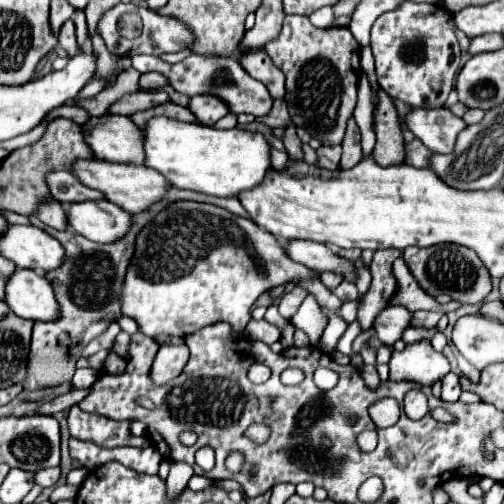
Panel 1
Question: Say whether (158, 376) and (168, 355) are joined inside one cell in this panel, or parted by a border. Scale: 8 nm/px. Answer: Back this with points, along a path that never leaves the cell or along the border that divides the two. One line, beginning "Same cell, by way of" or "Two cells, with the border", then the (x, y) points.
Same cell, by way of (163, 367)

